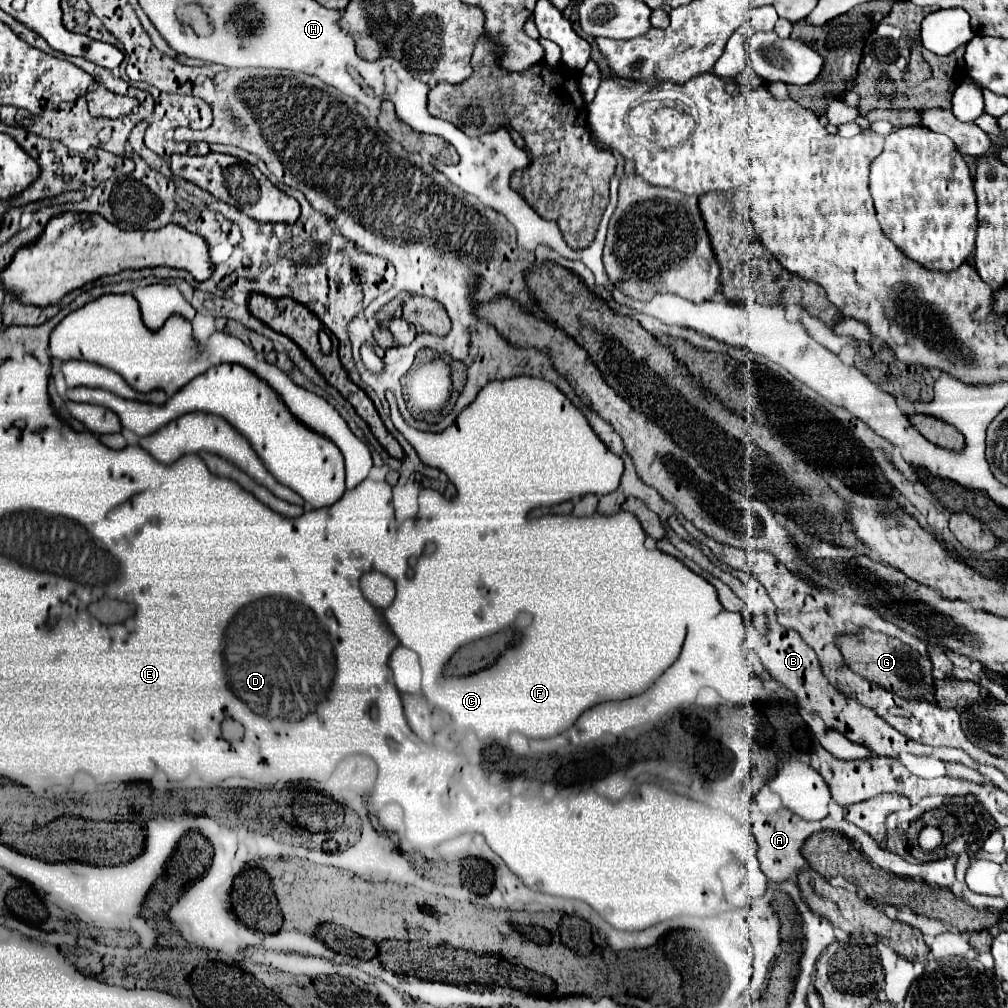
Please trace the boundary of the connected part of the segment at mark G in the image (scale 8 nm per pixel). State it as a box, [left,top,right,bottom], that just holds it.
[838,630,932,698]

